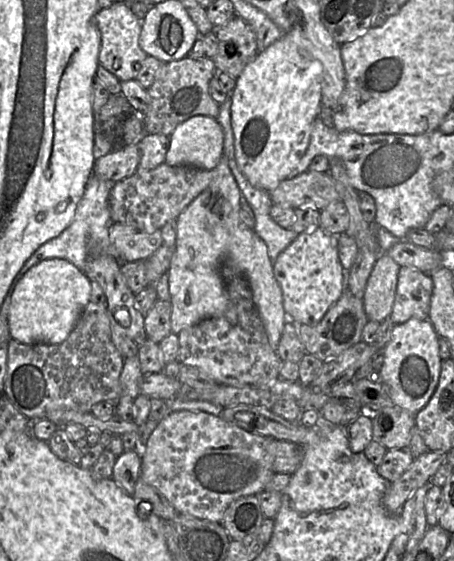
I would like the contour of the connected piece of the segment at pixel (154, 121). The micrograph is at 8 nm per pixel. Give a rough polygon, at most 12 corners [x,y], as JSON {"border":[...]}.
{"border":[[213,60],[164,63],[147,89],[145,133],[170,136],[191,117],[217,118]]}

